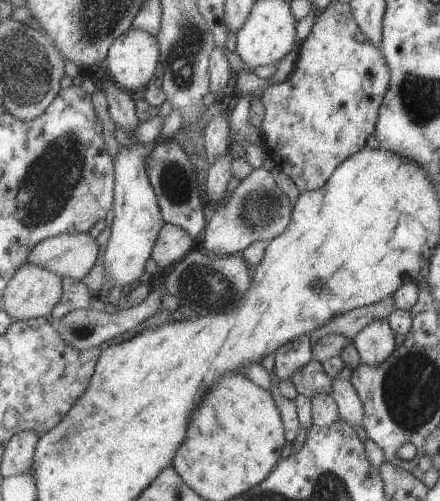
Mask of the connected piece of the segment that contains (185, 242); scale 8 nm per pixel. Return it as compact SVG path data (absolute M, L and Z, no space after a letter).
M163 223L153 245L150 257L158 267L171 266L180 261L193 248L192 236L171 223Z

